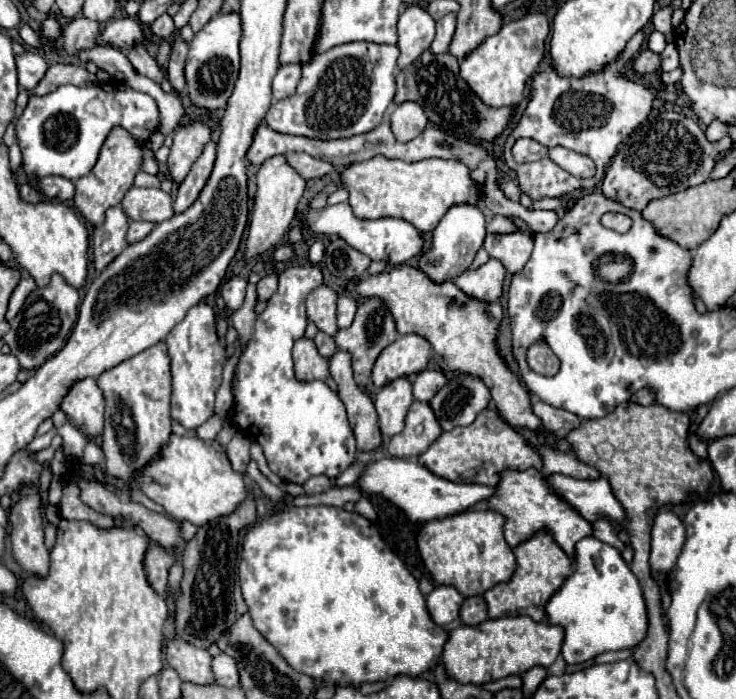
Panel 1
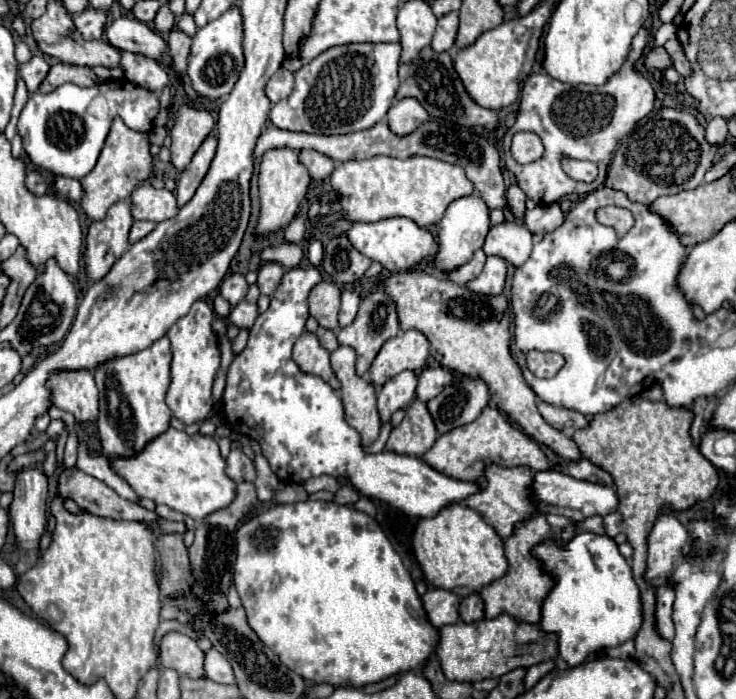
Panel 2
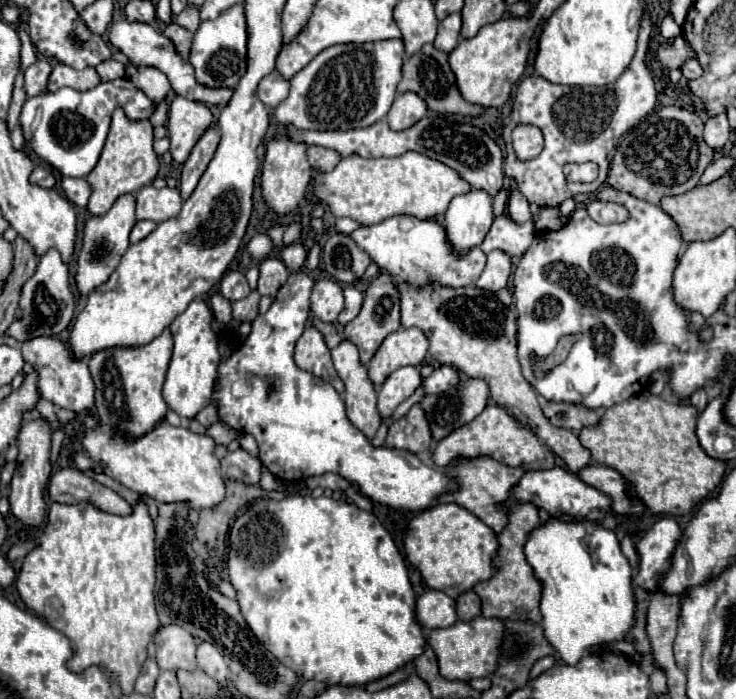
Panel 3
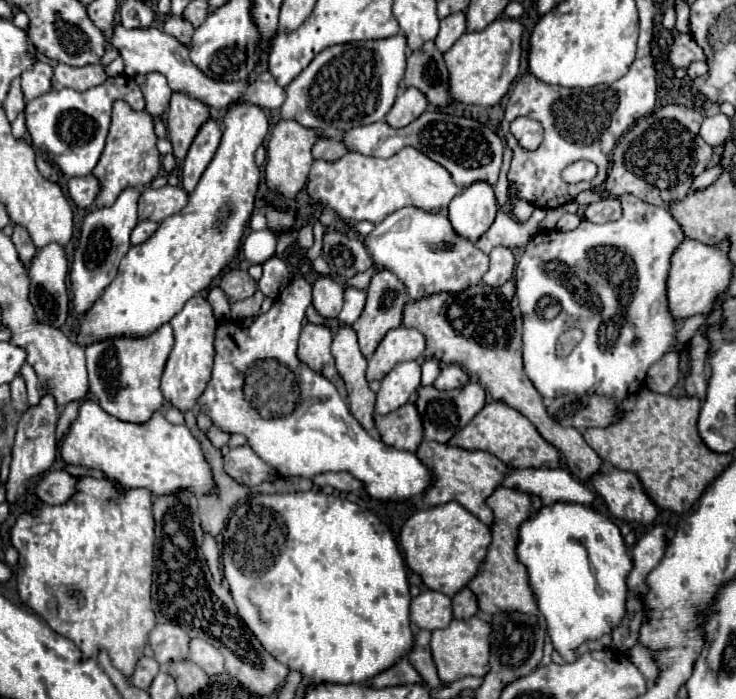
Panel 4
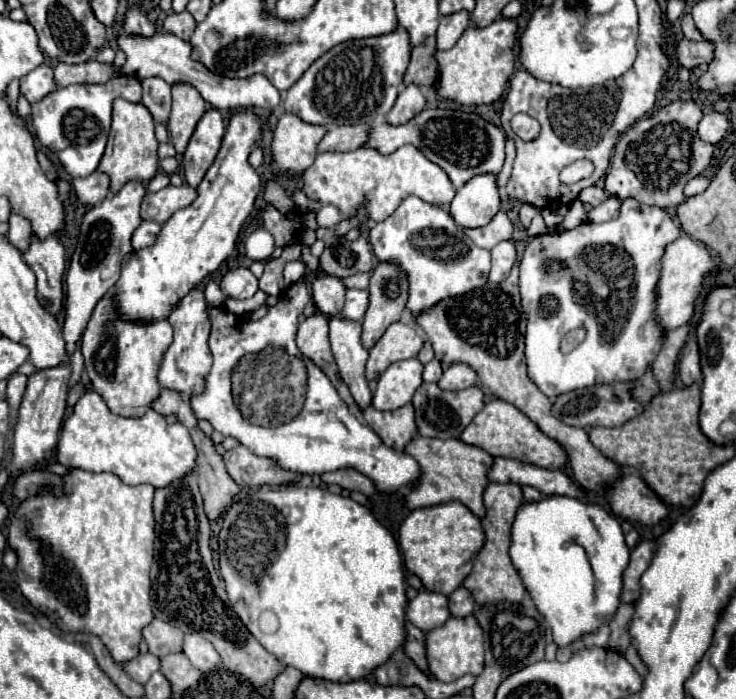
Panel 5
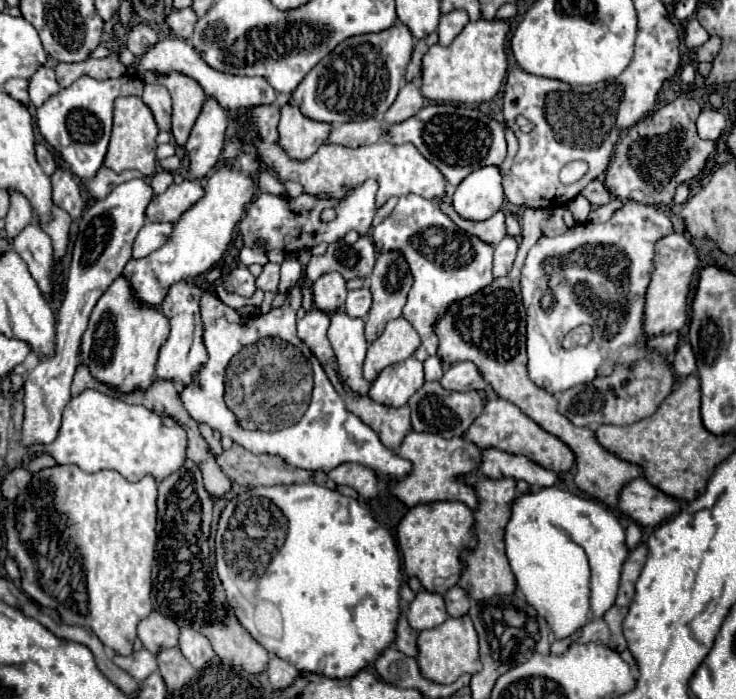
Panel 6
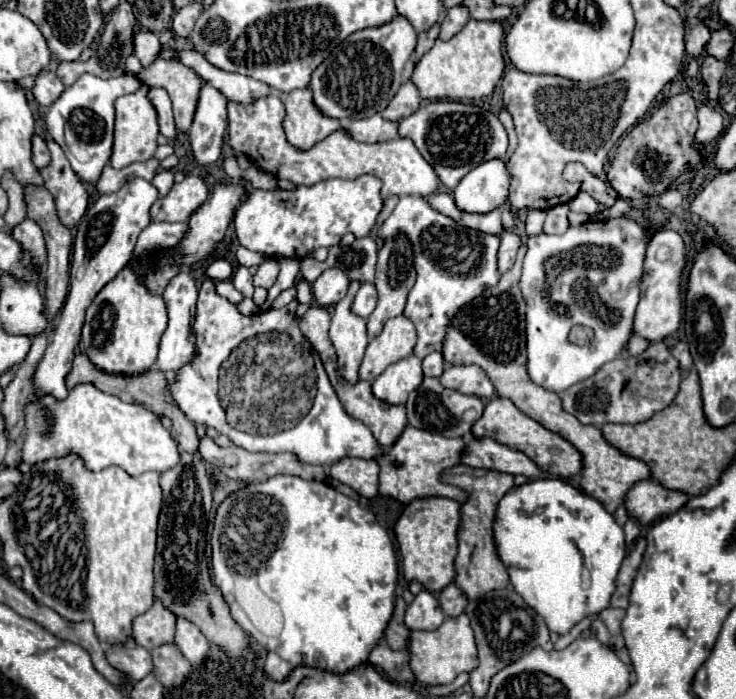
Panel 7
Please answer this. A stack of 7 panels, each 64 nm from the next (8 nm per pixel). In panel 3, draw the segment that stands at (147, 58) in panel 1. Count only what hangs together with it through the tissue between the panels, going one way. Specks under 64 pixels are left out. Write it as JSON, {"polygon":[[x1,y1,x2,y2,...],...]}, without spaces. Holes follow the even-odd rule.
{"polygon":[[114,50,114,60,124,64,126,78,132,80,148,98,152,98,154,104,158,104,168,96,170,82,168,82,168,76,164,76,164,72,152,66,134,66,128,60,128,56,124,56,120,50]]}

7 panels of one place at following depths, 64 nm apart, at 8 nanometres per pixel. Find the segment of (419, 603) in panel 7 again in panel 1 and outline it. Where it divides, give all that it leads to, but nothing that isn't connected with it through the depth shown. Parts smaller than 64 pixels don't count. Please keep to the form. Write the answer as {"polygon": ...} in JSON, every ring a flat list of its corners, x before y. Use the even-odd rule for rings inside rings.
{"polygon":[[436,586,432,594,426,596,426,606,432,620,440,626,448,626,460,614,464,596,454,586]]}

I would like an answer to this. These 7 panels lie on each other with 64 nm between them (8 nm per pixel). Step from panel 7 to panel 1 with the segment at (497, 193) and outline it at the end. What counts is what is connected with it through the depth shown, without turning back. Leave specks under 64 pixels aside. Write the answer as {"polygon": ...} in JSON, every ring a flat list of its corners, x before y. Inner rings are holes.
{"polygon":[[468,204,450,208,432,232,432,246,420,254,418,268,436,284,456,280,462,272,468,270,476,252,484,244,484,238,486,238,486,216,480,208,472,208]]}

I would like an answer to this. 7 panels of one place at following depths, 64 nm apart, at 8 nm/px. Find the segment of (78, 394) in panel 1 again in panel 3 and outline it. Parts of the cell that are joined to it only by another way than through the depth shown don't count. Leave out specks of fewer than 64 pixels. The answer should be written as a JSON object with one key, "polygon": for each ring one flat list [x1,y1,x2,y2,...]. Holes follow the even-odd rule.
{"polygon":[[56,336,36,338,28,344,20,344,24,360,30,362,34,368,40,368,40,392,42,398,52,402,58,408,72,410,76,414,86,414,94,410,94,380,90,376,86,360,72,360,68,356,68,344,60,342]]}

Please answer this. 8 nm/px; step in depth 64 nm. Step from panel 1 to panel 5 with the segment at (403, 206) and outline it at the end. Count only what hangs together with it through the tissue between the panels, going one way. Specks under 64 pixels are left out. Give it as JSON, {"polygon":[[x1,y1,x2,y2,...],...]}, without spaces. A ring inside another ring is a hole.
{"polygon":[[410,144,398,148,390,156,382,156,372,148,358,148,344,154,318,154,314,164,304,172,302,182,308,198,322,204,332,204,344,216,356,216,358,210,366,206,368,218,372,218,374,222,382,222,384,218,388,218,406,196,416,196,428,204,444,206,450,204,456,194,448,174]]}

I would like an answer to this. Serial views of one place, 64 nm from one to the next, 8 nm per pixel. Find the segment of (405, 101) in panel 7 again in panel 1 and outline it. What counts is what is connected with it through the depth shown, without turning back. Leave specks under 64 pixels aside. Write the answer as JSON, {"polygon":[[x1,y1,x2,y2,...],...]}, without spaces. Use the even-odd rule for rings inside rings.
{"polygon":[[404,102,394,108,392,116,392,132,398,142,410,142,414,140,428,124,428,118,424,116,424,110,416,102]]}

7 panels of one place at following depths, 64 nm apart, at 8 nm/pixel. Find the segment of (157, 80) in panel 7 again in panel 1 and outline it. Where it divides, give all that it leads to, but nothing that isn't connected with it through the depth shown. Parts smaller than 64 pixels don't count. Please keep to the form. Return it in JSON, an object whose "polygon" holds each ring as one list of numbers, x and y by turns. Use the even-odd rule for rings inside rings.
{"polygon":[[192,122,180,128,180,132,174,134,174,144,170,148,168,156,168,174,174,180,174,184,180,184,198,156,202,154,206,142,210,140,210,128,204,122]]}

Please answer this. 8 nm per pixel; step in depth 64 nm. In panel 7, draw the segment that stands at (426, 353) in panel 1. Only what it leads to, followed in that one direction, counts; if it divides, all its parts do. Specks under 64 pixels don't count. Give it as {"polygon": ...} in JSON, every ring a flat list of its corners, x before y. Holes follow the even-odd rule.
{"polygon":[[406,316,390,318,384,330,368,342,362,366,360,380,374,382,374,378,390,364,412,354,416,346,416,328]]}

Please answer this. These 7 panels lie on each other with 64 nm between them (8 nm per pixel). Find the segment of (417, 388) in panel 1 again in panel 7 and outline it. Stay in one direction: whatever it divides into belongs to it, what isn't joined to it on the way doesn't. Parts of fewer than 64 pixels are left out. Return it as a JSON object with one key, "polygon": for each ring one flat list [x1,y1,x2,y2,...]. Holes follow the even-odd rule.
{"polygon":[[474,364,450,366,440,376,440,382,446,388,458,390,462,394,474,394,474,396,480,396,480,398,492,398,494,396,494,386,488,380,486,372,480,366,474,366]]}

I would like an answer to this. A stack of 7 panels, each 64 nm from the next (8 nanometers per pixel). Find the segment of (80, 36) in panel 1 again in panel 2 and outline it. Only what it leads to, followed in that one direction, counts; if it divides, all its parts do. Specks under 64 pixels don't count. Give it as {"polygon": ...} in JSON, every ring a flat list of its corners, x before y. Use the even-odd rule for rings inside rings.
{"polygon":[[84,10,82,14,72,16,74,28,84,40,100,40,106,20,108,20,106,14,104,12,96,12,96,10]]}

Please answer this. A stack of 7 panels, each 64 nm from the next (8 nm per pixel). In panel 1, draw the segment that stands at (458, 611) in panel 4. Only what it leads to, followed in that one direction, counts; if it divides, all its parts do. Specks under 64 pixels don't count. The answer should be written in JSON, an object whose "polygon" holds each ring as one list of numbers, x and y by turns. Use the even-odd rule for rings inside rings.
{"polygon":[[482,596,466,598,462,604,462,610,460,610,460,618,466,626,476,626,476,624,482,624,484,620,488,620,486,600]]}

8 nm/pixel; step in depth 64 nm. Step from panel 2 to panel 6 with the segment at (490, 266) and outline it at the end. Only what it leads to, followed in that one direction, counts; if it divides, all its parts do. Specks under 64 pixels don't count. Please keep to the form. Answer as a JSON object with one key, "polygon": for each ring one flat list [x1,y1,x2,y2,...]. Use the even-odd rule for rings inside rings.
{"polygon":[[506,236,496,248,494,248,494,278,506,276,514,264,516,258,516,240,512,236]]}

